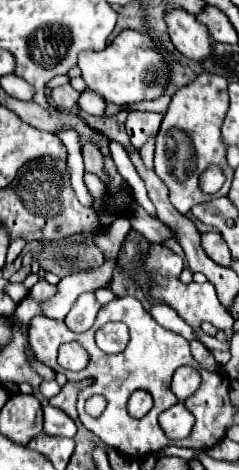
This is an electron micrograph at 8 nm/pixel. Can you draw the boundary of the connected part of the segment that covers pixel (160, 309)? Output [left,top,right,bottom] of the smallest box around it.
[151,303,199,341]

